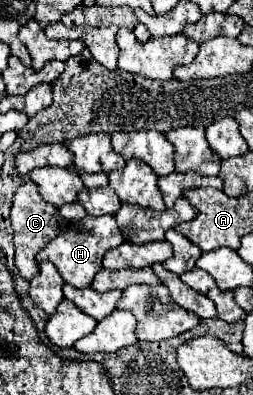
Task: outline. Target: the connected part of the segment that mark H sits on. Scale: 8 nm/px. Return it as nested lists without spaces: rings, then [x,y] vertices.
[[[105,214],[105,216],[85,216],[83,220],[75,222],[67,232],[59,234],[57,238],[53,238],[41,252],[37,252],[35,260],[37,262],[53,262],[57,272],[61,274],[61,278],[75,286],[75,288],[89,288],[95,274],[101,270],[101,260],[103,254],[109,248],[117,248],[119,244],[123,244],[123,236],[121,230],[115,222],[113,216]]]

